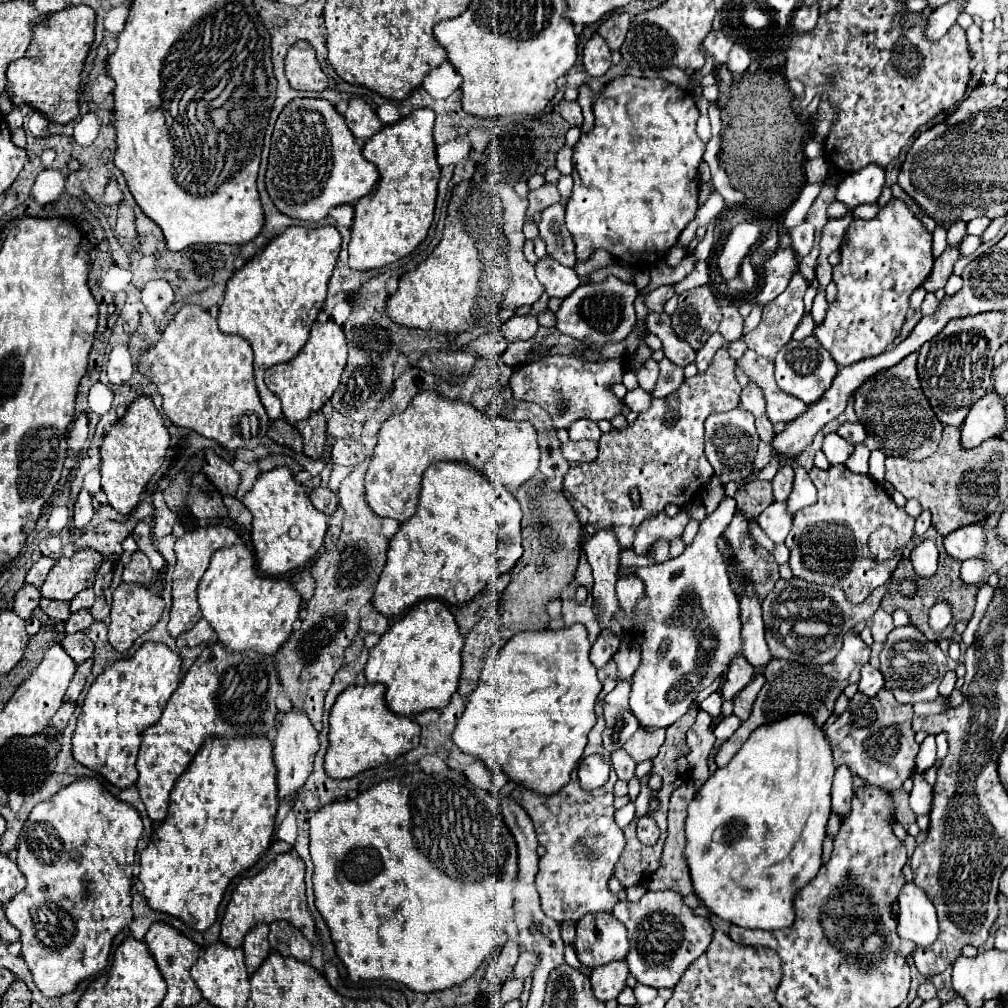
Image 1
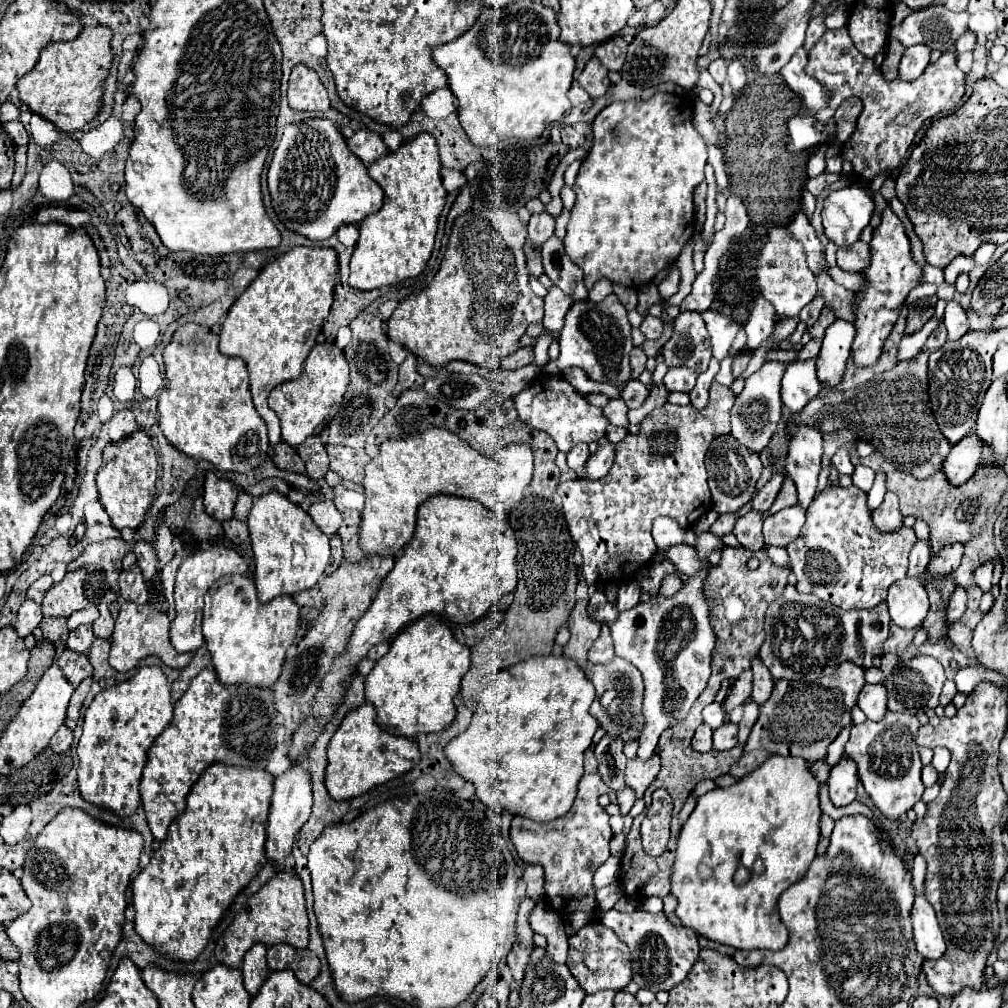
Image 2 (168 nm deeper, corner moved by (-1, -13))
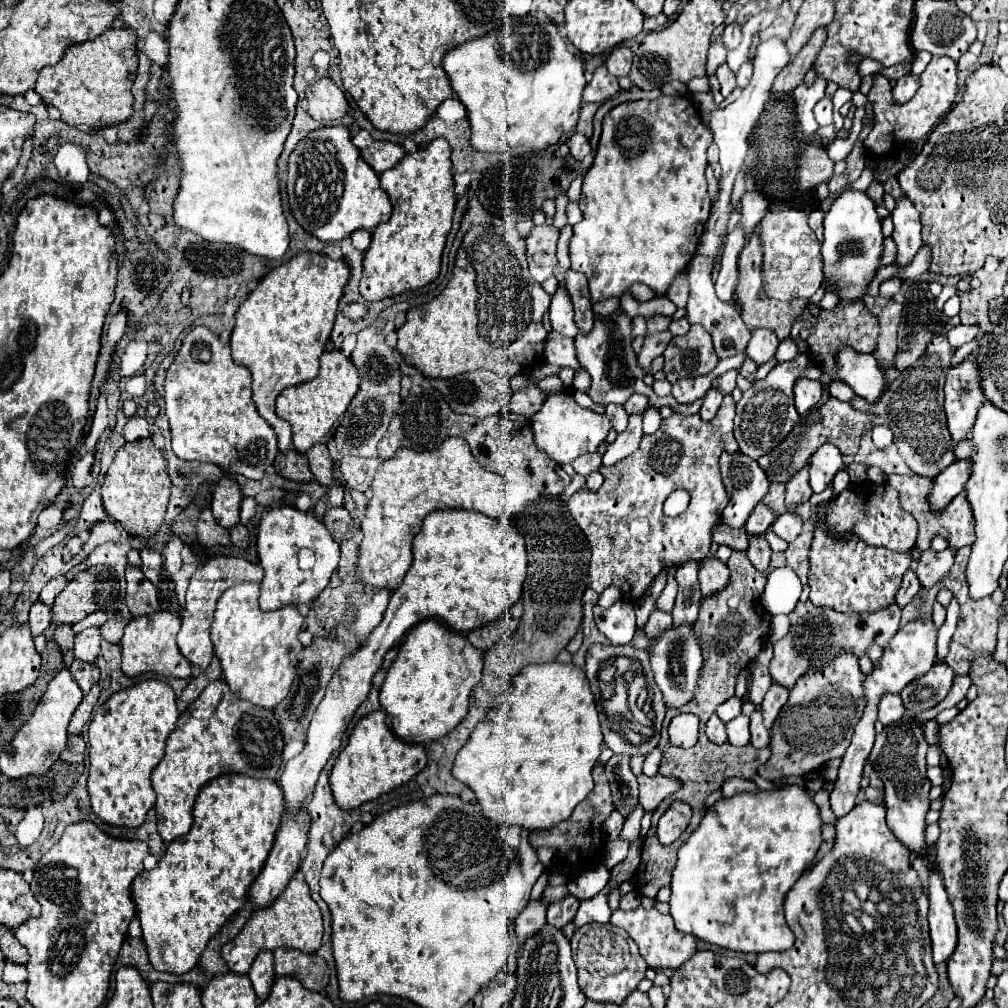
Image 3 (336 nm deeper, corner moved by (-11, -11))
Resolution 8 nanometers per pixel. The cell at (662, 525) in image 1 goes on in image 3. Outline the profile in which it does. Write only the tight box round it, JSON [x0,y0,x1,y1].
[699,543,729,597]

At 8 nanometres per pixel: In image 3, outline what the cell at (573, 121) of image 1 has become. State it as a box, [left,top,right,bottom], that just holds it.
[569,133,591,161]

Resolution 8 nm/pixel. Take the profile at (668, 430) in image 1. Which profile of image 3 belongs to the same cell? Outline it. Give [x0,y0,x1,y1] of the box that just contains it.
[567,397,737,603]

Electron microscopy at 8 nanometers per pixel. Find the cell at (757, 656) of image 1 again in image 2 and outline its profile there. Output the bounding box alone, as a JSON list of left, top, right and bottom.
[751,657,773,705]

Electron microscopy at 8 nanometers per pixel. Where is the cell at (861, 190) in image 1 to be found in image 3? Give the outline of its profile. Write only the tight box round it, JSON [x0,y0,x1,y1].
[821,189,885,303]

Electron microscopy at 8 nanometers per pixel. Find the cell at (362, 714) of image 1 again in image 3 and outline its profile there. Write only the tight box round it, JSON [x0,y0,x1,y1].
[331,709,427,809]

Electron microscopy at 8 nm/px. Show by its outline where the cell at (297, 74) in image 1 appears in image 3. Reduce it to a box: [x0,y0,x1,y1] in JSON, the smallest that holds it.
[307,77,349,121]

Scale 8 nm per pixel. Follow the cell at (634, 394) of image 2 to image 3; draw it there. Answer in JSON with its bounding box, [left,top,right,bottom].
[623,393,649,415]

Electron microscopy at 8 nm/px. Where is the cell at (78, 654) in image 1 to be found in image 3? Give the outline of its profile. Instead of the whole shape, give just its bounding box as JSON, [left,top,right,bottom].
[69,661,99,693]

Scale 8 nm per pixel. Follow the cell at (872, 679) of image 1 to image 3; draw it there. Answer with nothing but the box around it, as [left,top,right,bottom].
[879,695,905,725]

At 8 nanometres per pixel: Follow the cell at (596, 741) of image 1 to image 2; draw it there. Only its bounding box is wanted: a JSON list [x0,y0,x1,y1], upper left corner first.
[511,745,613,921]

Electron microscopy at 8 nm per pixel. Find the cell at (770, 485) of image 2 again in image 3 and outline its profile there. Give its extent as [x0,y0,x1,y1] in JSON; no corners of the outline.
[745,505,775,537]

